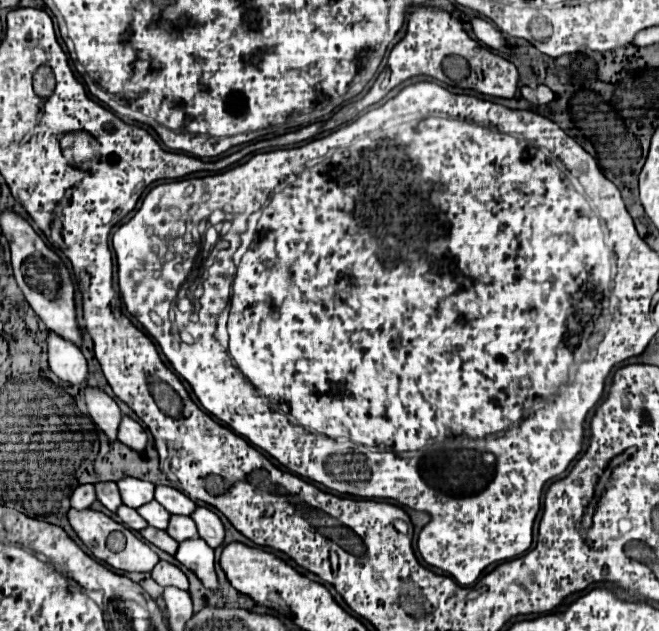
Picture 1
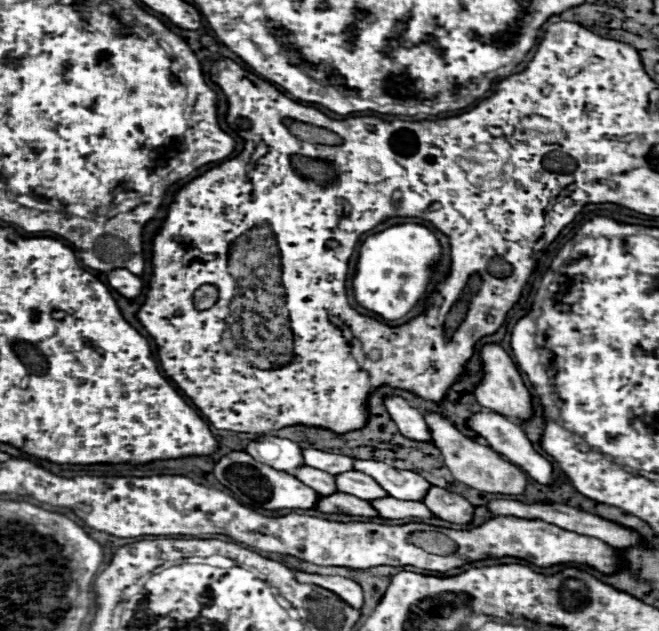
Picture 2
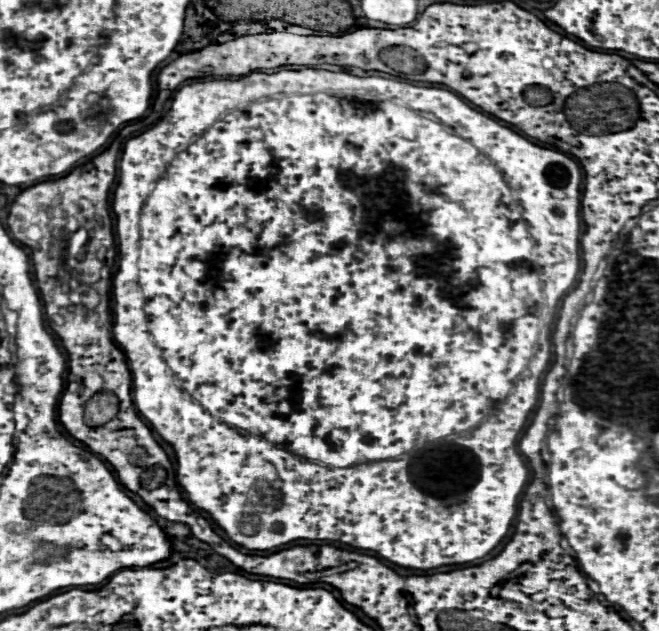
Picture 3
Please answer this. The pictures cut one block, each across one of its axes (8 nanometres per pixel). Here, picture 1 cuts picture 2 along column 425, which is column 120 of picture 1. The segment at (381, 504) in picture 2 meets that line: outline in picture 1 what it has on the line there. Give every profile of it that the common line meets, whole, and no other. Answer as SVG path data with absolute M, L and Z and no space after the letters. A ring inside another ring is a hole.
M124 504L116 510L116 514L122 518L122 522L128 526L128 528L132 528L132 530L142 530L144 526L148 526L146 524L146 520L142 520L140 516L138 516L138 512L136 510L132 510L132 508L126 508Z

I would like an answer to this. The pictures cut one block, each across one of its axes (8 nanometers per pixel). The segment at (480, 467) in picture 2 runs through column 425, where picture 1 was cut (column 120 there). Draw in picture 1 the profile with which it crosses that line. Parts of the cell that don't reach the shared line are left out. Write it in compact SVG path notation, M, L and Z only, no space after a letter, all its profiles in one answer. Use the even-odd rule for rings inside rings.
M94 386L84 388L84 400L88 406L88 416L94 420L94 424L102 432L106 432L108 438L116 440L118 424L122 418L118 404L108 394L104 394L100 388L94 388Z

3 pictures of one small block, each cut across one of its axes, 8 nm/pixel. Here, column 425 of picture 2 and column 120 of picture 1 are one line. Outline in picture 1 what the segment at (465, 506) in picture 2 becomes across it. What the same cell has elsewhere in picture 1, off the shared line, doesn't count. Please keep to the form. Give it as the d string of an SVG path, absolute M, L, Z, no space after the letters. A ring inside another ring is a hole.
M94 484L96 488L96 498L110 510L110 512L116 512L118 506L122 504L122 498L120 498L120 492L118 492L118 486L116 484Z

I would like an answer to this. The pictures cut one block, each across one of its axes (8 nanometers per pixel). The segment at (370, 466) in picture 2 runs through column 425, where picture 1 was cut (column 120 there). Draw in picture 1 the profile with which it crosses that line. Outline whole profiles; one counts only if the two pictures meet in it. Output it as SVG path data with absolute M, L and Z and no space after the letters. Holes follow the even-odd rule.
M126 476L116 482L122 502L130 508L140 508L146 502L154 500L154 484L146 484L146 480L138 480L134 476Z

